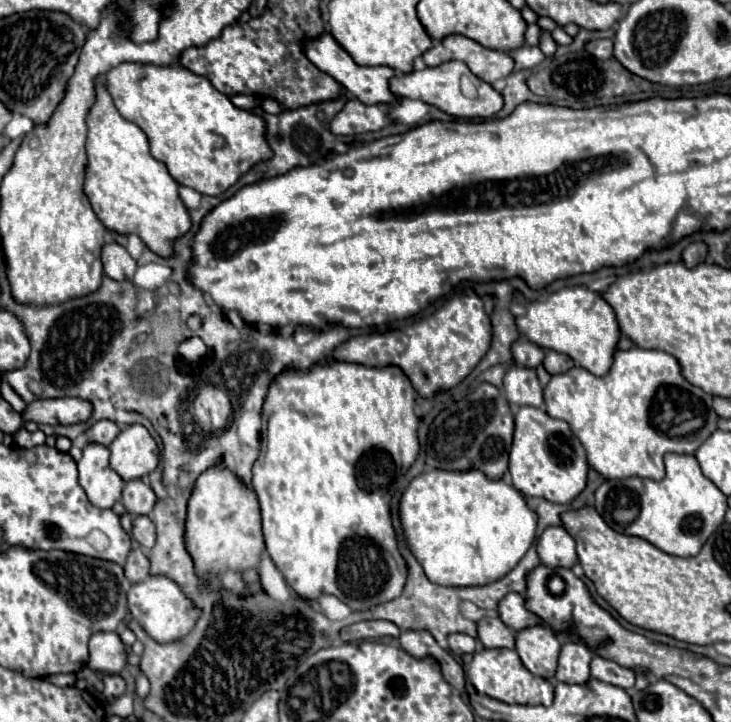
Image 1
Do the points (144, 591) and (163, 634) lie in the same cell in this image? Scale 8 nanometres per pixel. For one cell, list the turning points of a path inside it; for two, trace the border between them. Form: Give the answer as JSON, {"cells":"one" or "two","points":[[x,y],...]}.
{"cells":"one","points":[[159,625]]}

